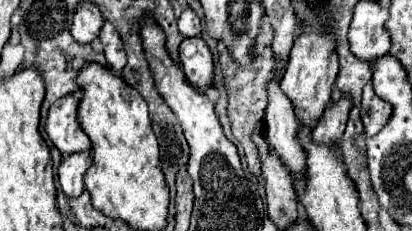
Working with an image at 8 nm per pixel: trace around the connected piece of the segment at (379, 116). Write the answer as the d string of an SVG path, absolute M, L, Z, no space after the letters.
M365 84L363 88L363 100L361 100L361 120L365 126L365 134L373 136L377 134L389 120L393 112L393 106L385 100L381 100L371 84Z

